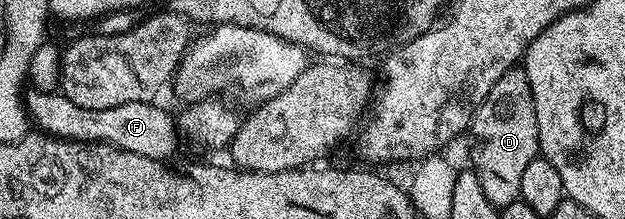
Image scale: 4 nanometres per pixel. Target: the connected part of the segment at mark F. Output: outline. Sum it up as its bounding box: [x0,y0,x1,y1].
[23,89,178,158]

